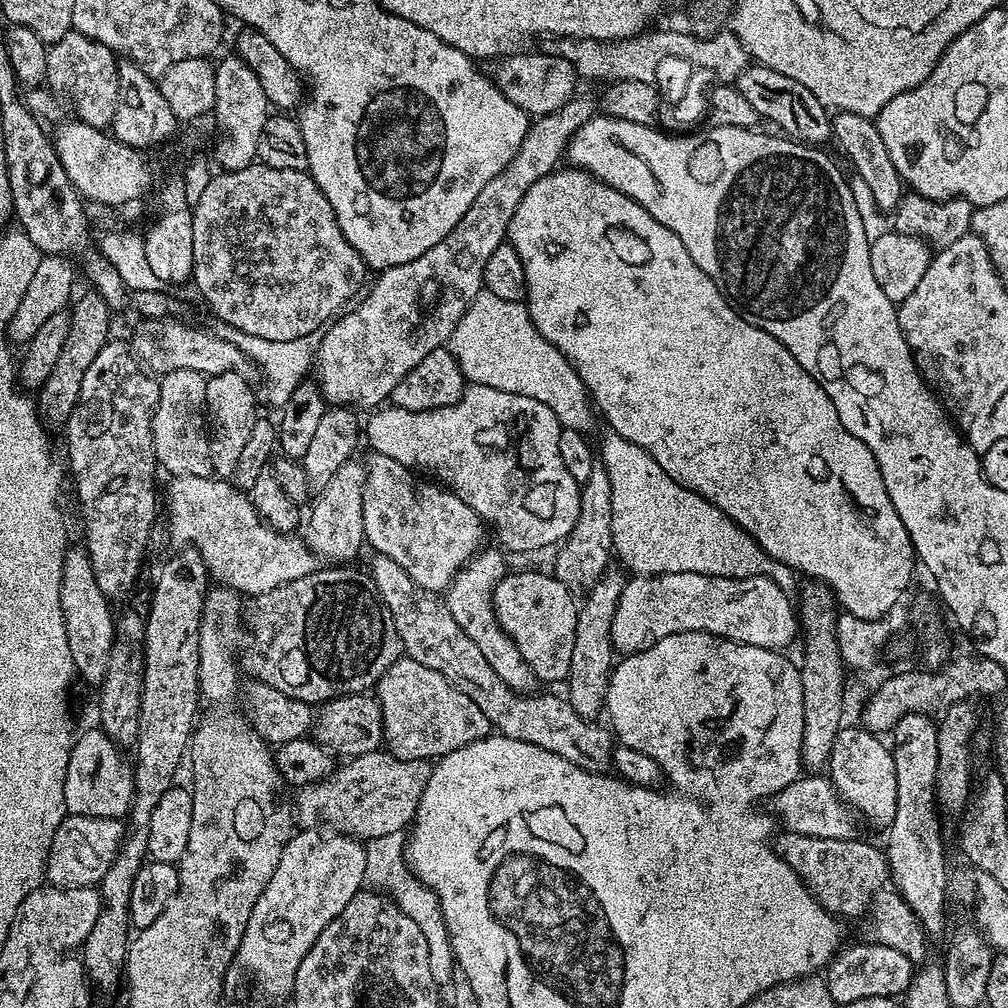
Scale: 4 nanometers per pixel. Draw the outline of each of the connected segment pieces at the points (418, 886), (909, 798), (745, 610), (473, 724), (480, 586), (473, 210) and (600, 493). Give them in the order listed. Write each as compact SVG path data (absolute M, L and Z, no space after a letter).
M404 832L386 834L380 838L365 841L366 870L365 883L376 890L388 893L396 905L408 918L417 923L425 935L429 951L429 969L438 988L451 985L452 970L457 964L453 954L453 946L449 940L445 920L442 918L440 900L432 890L426 887L413 875L408 866L406 855L406 836Z
M916 713L904 715L893 728L892 738L896 742L893 742L892 757L897 779L897 801L884 845L889 877L893 887L914 910L924 931L936 938L946 924L950 872L946 866L936 802L938 742L935 721Z
M693 572L633 575L625 583L622 598L618 598L618 608L610 622L612 647L617 653L631 654L654 646L654 642L670 634L705 632L750 646L784 650L798 636L798 620L793 603L791 606L788 600L789 595L772 581L771 576L731 580Z
M405 655L376 681L374 695L382 710L383 747L399 760L432 762L494 732L470 694L462 694L444 675Z
M487 550L477 552L449 582L442 599L444 605L450 610L450 616L454 618L454 622L462 626L462 634L466 634L466 638L470 638L470 642L474 642L474 646L482 650L482 658L490 662L494 674L498 674L498 678L502 678L502 682L506 682L506 686L510 686L514 691L532 694L538 687L534 670L530 670L526 658L522 658L522 650L518 650L518 646L514 646L506 630L502 630L494 610L492 601L494 590L500 579L506 575L505 553L500 552L487 552Z
M576 94L553 113L535 117L529 123L526 138L522 138L522 146L518 146L514 158L510 158L508 165L494 174L494 178L490 178L482 190L478 190L478 198L470 202L470 210L462 214L462 222L458 222L458 226L454 226L454 230L450 230L442 242L438 242L438 246L430 246L430 250L426 250L422 258L414 258L414 262L383 269L377 275L380 277L373 282L372 289L370 284L363 293L364 301L362 296L359 303L352 306L357 308L349 307L323 329L314 361L314 380L320 385L320 392L329 405L351 406L356 410L379 409L391 397L394 386L398 386L398 382L402 382L402 378L406 378L406 374L410 374L410 370L414 370L414 366L418 366L418 362L422 362L430 350L447 345L454 326L458 326L462 314L471 306L472 299L480 295L484 288L483 272L491 255L500 244L505 243L508 223L510 218L514 218L514 210L518 210L518 202L522 202L526 190L530 190L538 178L554 171L561 163L559 160L565 155L572 135L597 112L598 100L595 95Z
M597 466L594 470L590 470L590 478L586 478L586 482L580 485L580 505L578 506L578 522L574 522L574 530L570 530L570 534L566 539L560 541L558 547L555 549L556 552L556 568L554 568L554 574L567 588L573 590L587 590L594 586L594 582L598 580L600 575L606 571L609 567L608 556L613 555L612 551L612 503L610 502L610 478L606 478L606 470L603 466Z

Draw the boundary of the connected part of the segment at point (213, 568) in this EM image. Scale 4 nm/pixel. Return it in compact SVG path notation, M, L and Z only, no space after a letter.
M215 475L178 476L171 482L173 484L168 488L168 520L172 523L174 545L196 547L207 568L207 575L217 585L255 598L286 582L294 582L294 578L306 578L306 574L317 571L318 558L308 549L307 543L301 537L299 540L299 535L275 532L258 514L251 499L234 483Z

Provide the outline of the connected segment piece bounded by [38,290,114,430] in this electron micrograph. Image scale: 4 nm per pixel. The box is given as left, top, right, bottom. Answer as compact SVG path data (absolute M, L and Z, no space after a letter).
M88 290L85 296L77 295L70 304L70 334L66 334L66 342L62 346L62 354L58 354L58 362L54 362L54 370L50 370L45 384L38 391L38 411L41 420L49 429L67 425L70 414L78 402L78 394L82 390L82 378L86 378L86 370L90 370L90 362L98 355L98 350L110 339L108 327L112 324L114 313L106 306L102 294Z

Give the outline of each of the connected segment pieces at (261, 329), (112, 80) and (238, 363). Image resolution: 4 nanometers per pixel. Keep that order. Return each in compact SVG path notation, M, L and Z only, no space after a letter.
M254 162L242 170L233 172L220 170L217 173L216 177L208 180L206 190L202 190L202 198L198 198L198 202L192 205L194 266L192 267L191 283L196 284L201 298L208 303L209 310L217 316L216 320L219 323L228 323L230 326L237 327L238 330L246 330L246 334L258 334L258 338L271 338L273 342L290 342L306 334L320 332L345 305L357 299L358 293L365 287L364 272L366 273L364 260L358 254L358 250L354 250L354 246L346 242L326 194L322 194L314 178L304 170L275 169L261 162Z
M70 31L51 45L46 58L47 87L57 97L72 103L75 119L95 128L107 129L118 107L118 56L102 42L86 38L86 34Z
M145 319L141 323L141 328L137 330L136 337L130 340L137 357L153 373L194 370L210 377L233 372L249 382L257 379L256 365L250 358L246 358L246 354L242 354L242 350L238 350L238 346L234 346L234 342L223 341L222 338L216 336L215 331L206 332L202 328L191 328L190 325L182 324L176 319Z

